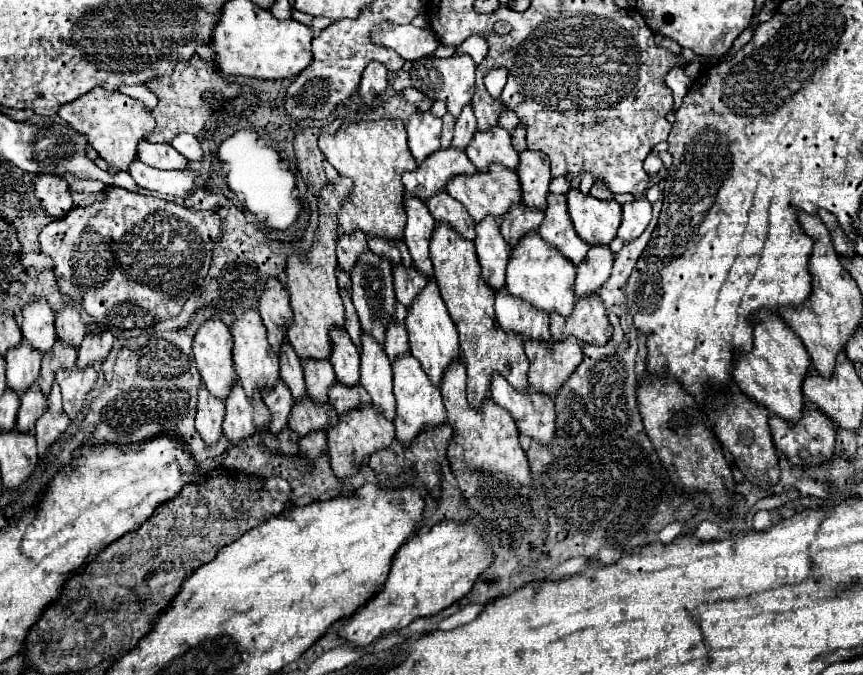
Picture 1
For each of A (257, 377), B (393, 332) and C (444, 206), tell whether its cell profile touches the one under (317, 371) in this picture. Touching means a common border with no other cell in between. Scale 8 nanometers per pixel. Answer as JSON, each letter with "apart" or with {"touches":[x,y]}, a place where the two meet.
{"A":"apart","B":"apart","C":"apart"}

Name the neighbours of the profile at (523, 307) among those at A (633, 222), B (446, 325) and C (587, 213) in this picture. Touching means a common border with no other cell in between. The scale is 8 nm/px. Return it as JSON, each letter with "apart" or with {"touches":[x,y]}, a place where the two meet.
{"A":"apart","B":"apart","C":"apart"}

